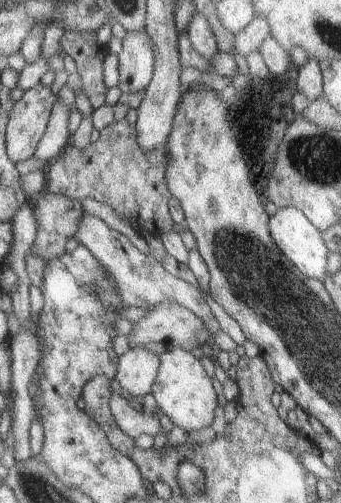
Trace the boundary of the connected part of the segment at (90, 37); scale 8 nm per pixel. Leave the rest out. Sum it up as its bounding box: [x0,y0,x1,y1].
[59,29,108,110]

